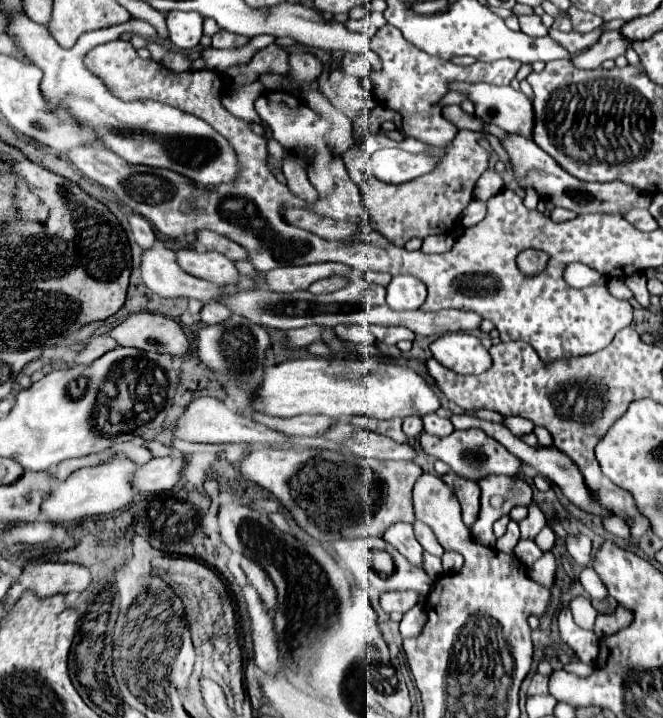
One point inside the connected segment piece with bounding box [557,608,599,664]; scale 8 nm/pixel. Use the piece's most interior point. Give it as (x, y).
(585, 644)

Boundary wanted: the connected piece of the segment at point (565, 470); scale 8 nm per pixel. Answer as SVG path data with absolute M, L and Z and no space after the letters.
M453 414L449 420L451 420L451 424L453 424L457 430L465 430L465 428L481 428L481 430L485 430L489 436L493 436L495 440L503 444L510 453L521 458L524 463L533 466L539 474L543 474L545 478L549 478L553 484L557 484L557 486L561 488L561 492L563 492L573 504L577 504L579 508L583 508L585 512L597 514L597 516L603 516L603 518L613 516L613 512L605 512L605 508L601 508L601 504L597 504L597 500L593 500L593 492L589 492L589 486L585 484L583 474L579 472L577 464L575 464L569 456L565 456L565 452L561 452L559 448L555 448L555 446L537 446L537 448L533 448L533 446L529 446L521 438L513 436L513 434L509 432L509 428L505 428L503 424L489 422L489 420L481 420L481 418L471 416L471 414Z

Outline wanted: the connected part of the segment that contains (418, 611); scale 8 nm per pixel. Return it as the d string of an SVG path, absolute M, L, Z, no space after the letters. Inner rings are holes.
M415 606L415 608L409 610L409 612L403 616L403 620L401 620L401 626L399 626L401 636L403 636L403 638L419 636L419 634L421 634L421 628L425 626L425 620L427 620L425 610L423 610L421 606Z

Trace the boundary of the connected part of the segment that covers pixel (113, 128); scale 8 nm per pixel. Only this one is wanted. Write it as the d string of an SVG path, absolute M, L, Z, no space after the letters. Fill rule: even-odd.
M21 14L11 20L9 36L15 38L21 54L33 60L33 64L43 70L41 94L45 96L45 102L51 108L69 110L69 114L75 116L77 124L81 124L83 128L93 128L99 144L113 150L129 164L169 168L183 176L189 176L203 186L233 182L237 176L237 166L233 166L233 152L227 152L227 140L219 132L215 132L205 120L185 112L177 112L177 108L155 100L125 102L113 96L109 88L101 84L101 78L93 76L83 66L85 50L116 40L128 31L147 40L158 35L149 23L131 18L120 25L83 33L73 48L61 48L45 26L39 26L31 22L25 14Z

